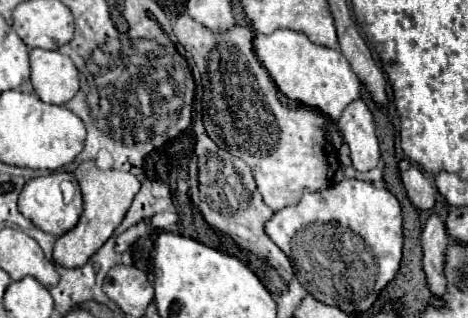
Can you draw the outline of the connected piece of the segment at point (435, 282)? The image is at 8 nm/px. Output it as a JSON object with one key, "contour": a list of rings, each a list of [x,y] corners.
{"contour":[[[432,213],[424,225],[422,231],[422,251],[424,251],[424,271],[428,275],[430,291],[438,297],[446,291],[446,279],[444,279],[444,251],[450,245],[450,237],[446,233],[444,221]]]}

